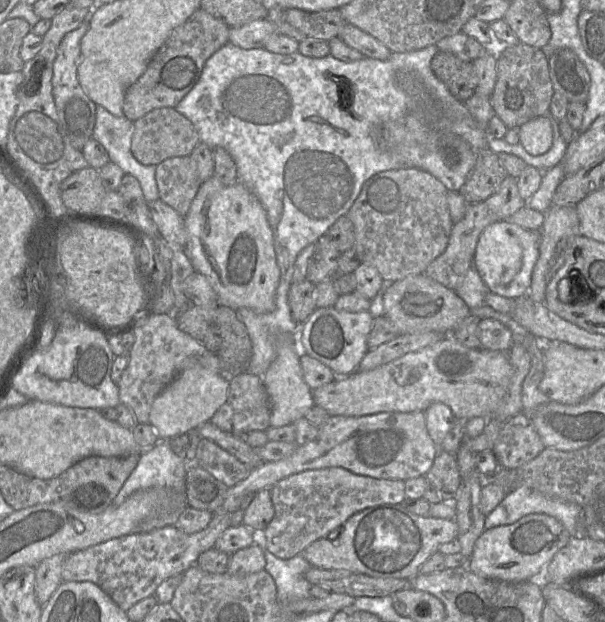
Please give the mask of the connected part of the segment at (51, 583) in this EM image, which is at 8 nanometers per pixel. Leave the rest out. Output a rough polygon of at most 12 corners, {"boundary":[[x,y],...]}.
{"boundary":[[56,554],[35,567],[35,594],[41,606],[63,582],[68,556]]}

